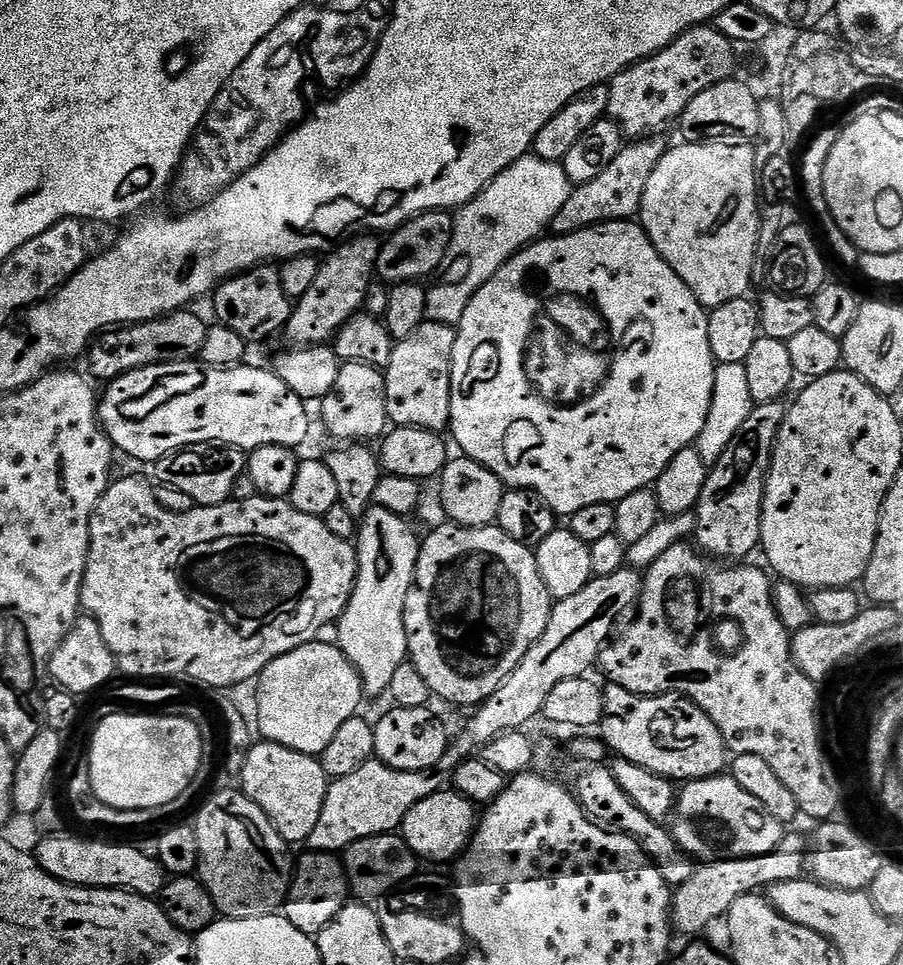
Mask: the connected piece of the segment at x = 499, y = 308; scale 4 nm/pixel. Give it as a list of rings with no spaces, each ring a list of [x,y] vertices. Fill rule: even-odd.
[[[614,220],[614,221],[611,221],[611,222],[609,222],[609,223],[606,223],[606,224],[598,224],[598,225],[596,225],[596,227],[594,227],[594,228],[583,228],[583,230],[582,230],[582,231],[581,231],[581,232],[571,232],[571,233],[570,233],[570,234],[569,234],[569,235],[568,235],[568,236],[560,236],[560,268],[558,268],[558,266],[552,266],[552,264],[554,264],[554,260],[556,260],[556,258],[552,258],[552,256],[546,256],[546,238],[542,238],[542,246],[544,246],[544,258],[546,258],[546,260],[540,260],[540,238],[537,238],[537,239],[535,239],[535,240],[533,240],[533,241],[532,241],[532,243],[531,243],[531,244],[529,244],[529,245],[528,245],[528,247],[526,247],[526,248],[522,248],[522,249],[520,249],[520,251],[519,251],[519,252],[517,252],[517,253],[516,253],[516,255],[514,255],[514,256],[512,256],[512,257],[510,257],[510,258],[509,258],[509,259],[508,259],[508,261],[506,261],[506,263],[504,263],[504,265],[502,265],[502,267],[500,267],[500,269],[498,269],[498,270],[497,270],[497,271],[496,271],[496,272],[495,272],[495,274],[494,274],[494,275],[493,275],[493,276],[492,276],[492,277],[490,277],[490,278],[489,278],[489,280],[488,280],[488,281],[486,281],[486,282],[485,282],[485,284],[484,284],[484,285],[483,285],[483,286],[481,286],[481,287],[480,287],[480,288],[479,288],[479,290],[477,290],[477,292],[476,292],[476,293],[475,293],[475,294],[473,294],[473,295],[472,295],[472,297],[471,297],[471,298],[470,298],[470,302],[469,302],[469,303],[468,303],[468,305],[467,305],[467,306],[466,306],[466,314],[462,314],[462,318],[461,318],[461,319],[460,319],[460,323],[459,323],[459,325],[458,325],[458,327],[457,327],[457,328],[456,328],[456,341],[455,341],[455,342],[454,342],[454,354],[453,354],[453,355],[452,355],[452,401],[451,401],[451,402],[450,402],[450,433],[451,433],[451,432],[452,432],[452,436],[453,436],[453,437],[452,437],[452,436],[451,436],[451,439],[452,439],[452,440],[453,440],[453,441],[454,441],[454,444],[455,444],[455,440],[454,440],[454,439],[456,439],[456,444],[457,444],[457,446],[458,446],[458,447],[460,447],[460,448],[461,448],[461,450],[462,450],[462,451],[464,451],[464,452],[461,452],[461,453],[463,453],[463,455],[464,455],[464,456],[465,456],[465,457],[467,457],[467,459],[469,459],[469,460],[473,460],[473,461],[474,461],[474,462],[478,462],[478,463],[479,463],[479,464],[481,464],[481,465],[482,465],[482,466],[486,466],[486,470],[490,470],[490,471],[491,471],[491,472],[492,472],[492,473],[494,473],[494,475],[496,475],[496,476],[497,476],[497,478],[499,478],[499,479],[500,479],[500,480],[502,480],[502,481],[504,481],[504,483],[505,483],[505,485],[508,485],[508,486],[511,486],[511,487],[512,487],[512,488],[513,488],[513,489],[516,489],[516,490],[527,490],[527,491],[530,491],[530,492],[534,492],[534,493],[536,493],[536,495],[538,495],[538,496],[541,496],[541,497],[542,497],[542,498],[543,498],[543,499],[544,499],[544,501],[546,501],[546,502],[547,502],[547,504],[548,504],[548,505],[549,505],[549,506],[550,506],[550,510],[551,510],[551,511],[552,511],[552,512],[555,512],[555,513],[556,513],[556,515],[557,515],[557,517],[560,517],[560,518],[571,518],[571,517],[572,517],[572,516],[573,516],[573,515],[574,515],[574,514],[575,514],[575,513],[576,513],[576,512],[577,512],[577,511],[578,511],[578,510],[582,510],[582,509],[583,509],[583,508],[584,508],[584,507],[586,507],[586,506],[598,506],[598,505],[599,505],[599,504],[614,504],[614,505],[615,505],[615,504],[616,504],[616,503],[618,503],[618,502],[619,502],[619,500],[621,500],[621,499],[622,499],[622,498],[626,498],[626,494],[634,494],[634,493],[635,493],[635,492],[637,492],[637,491],[638,491],[638,490],[642,490],[642,489],[643,489],[643,488],[652,488],[652,487],[653,487],[653,485],[655,485],[655,483],[656,483],[656,479],[658,479],[658,478],[659,478],[659,476],[660,476],[660,475],[661,475],[661,474],[662,474],[662,470],[666,470],[666,466],[670,466],[670,458],[674,458],[674,454],[678,454],[678,453],[679,453],[679,452],[681,452],[681,451],[682,451],[682,450],[683,450],[683,449],[684,449],[684,448],[690,448],[690,447],[693,447],[693,445],[695,445],[695,442],[696,442],[696,439],[697,439],[697,438],[698,438],[698,437],[700,437],[700,435],[701,435],[701,434],[702,434],[702,426],[706,426],[706,414],[710,414],[710,402],[711,402],[711,401],[712,401],[712,395],[713,395],[713,394],[714,394],[714,374],[715,374],[715,373],[716,373],[716,366],[717,366],[717,362],[716,362],[716,359],[715,359],[715,358],[713,358],[713,357],[712,357],[712,351],[711,351],[711,350],[710,350],[710,334],[709,334],[709,333],[708,333],[708,312],[707,312],[707,311],[706,311],[706,310],[705,310],[705,309],[704,309],[704,307],[703,307],[703,306],[701,306],[701,305],[700,305],[700,303],[699,303],[699,302],[698,302],[698,298],[697,298],[697,297],[696,297],[696,296],[695,296],[695,294],[694,294],[694,293],[692,293],[692,291],[691,291],[691,290],[690,290],[690,286],[686,286],[686,282],[682,282],[682,278],[678,278],[678,274],[677,274],[677,273],[676,273],[676,271],[675,271],[675,270],[673,270],[673,268],[672,268],[672,267],[670,267],[670,265],[669,265],[669,264],[668,264],[668,263],[667,263],[667,262],[666,262],[666,261],[664,261],[664,260],[663,260],[663,258],[662,258],[662,257],[661,257],[661,256],[660,256],[660,252],[659,252],[659,250],[657,250],[657,248],[655,248],[655,247],[654,247],[654,245],[652,245],[652,239],[650,239],[650,238],[649,238],[649,237],[648,237],[648,234],[647,234],[647,232],[645,232],[645,231],[644,231],[644,229],[643,229],[643,227],[641,227],[641,225],[640,225],[640,224],[639,224],[639,223],[636,223],[636,222],[629,222],[629,221],[627,221],[627,220]]]

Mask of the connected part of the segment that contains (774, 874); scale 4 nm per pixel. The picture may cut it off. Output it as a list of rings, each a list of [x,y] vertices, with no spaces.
[[[792,831],[780,839],[778,846],[774,846],[770,854],[701,863],[696,873],[675,889],[672,897],[672,923],[675,931],[700,932],[703,928],[708,928],[719,916],[720,919],[727,917],[730,906],[734,906],[738,898],[767,890],[778,882],[801,879],[809,864],[809,841],[803,840],[798,833]]]

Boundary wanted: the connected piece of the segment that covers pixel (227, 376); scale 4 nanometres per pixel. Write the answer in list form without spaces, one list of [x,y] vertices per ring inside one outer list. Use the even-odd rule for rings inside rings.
[[[199,359],[190,360],[170,360],[163,364],[147,364],[144,368],[138,370],[130,370],[126,374],[122,374],[118,379],[111,381],[107,385],[108,388],[98,400],[98,415],[100,418],[100,427],[107,434],[112,442],[113,449],[125,452],[128,456],[133,456],[136,460],[149,460],[155,462],[160,460],[166,454],[178,452],[186,448],[191,448],[193,444],[206,444],[209,446],[227,446],[230,448],[239,448],[241,450],[251,450],[261,448],[262,446],[282,446],[293,450],[299,449],[299,444],[308,436],[308,412],[305,401],[301,400],[298,394],[294,394],[294,390],[290,390],[290,386],[286,386],[286,382],[282,382],[282,378],[278,378],[275,371],[264,368],[248,368],[249,366],[233,366],[231,368],[215,368],[209,364],[201,362]]]

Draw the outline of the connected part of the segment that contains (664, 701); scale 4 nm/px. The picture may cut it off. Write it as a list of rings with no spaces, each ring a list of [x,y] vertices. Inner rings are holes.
[[[608,684],[604,688],[604,717],[600,719],[598,732],[605,745],[611,751],[612,748],[616,751],[615,755],[619,759],[634,762],[659,776],[667,776],[673,782],[718,776],[730,764],[730,753],[718,726],[714,726],[712,719],[689,696],[680,696],[677,692],[663,692],[660,696],[636,696],[622,686]]]

